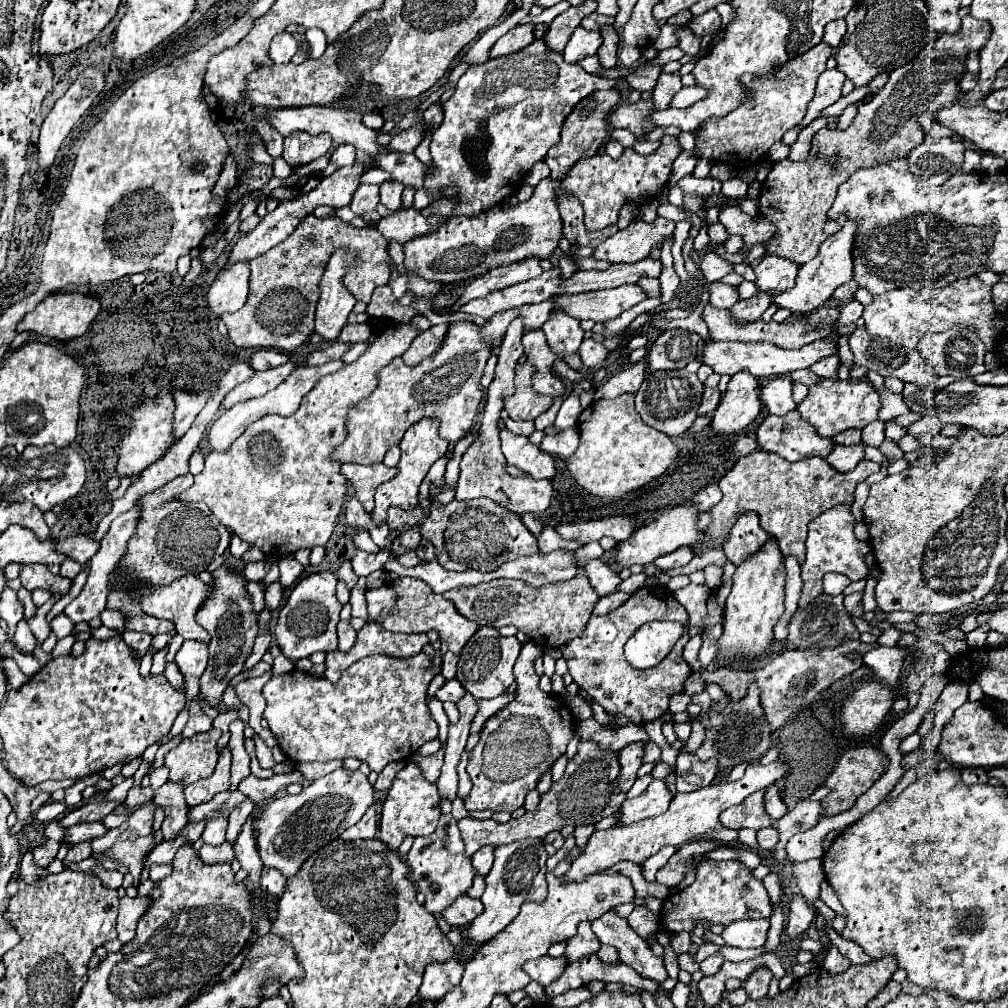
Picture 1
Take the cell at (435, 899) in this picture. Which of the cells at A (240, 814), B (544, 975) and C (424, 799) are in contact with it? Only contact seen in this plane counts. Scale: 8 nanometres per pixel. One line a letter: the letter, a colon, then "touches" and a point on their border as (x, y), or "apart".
A: apart
B: apart
C: touches (430, 832)

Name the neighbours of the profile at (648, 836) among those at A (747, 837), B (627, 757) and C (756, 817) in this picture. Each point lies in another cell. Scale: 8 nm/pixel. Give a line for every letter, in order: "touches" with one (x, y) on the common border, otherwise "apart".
A: touches (738, 836)
B: apart
C: touches (736, 804)

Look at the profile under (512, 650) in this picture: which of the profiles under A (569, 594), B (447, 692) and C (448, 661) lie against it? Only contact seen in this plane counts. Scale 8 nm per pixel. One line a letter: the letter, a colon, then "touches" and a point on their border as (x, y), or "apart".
A: touches (489, 625)
B: touches (460, 683)
C: touches (456, 666)

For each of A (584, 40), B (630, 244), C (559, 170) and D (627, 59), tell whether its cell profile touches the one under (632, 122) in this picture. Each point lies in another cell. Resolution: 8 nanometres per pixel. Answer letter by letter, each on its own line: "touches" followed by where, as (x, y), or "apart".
A: apart
B: apart
C: touches (611, 113)
D: apart

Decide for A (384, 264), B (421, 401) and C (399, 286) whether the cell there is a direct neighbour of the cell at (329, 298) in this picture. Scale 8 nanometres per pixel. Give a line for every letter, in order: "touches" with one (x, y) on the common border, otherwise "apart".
A: touches (343, 281)
B: apart
C: apart

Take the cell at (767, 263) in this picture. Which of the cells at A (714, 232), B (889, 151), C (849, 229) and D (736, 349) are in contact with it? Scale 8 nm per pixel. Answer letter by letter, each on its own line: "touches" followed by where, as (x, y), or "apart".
A: apart
B: touches (784, 258)
C: touches (793, 285)
D: apart

